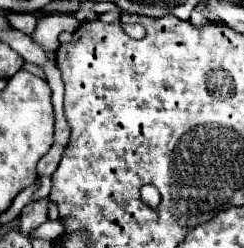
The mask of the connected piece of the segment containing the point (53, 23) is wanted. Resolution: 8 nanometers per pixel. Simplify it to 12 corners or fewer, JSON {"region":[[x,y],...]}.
{"region":[[74,16],[40,18],[32,40],[44,50],[60,46],[62,30],[74,32]]}

